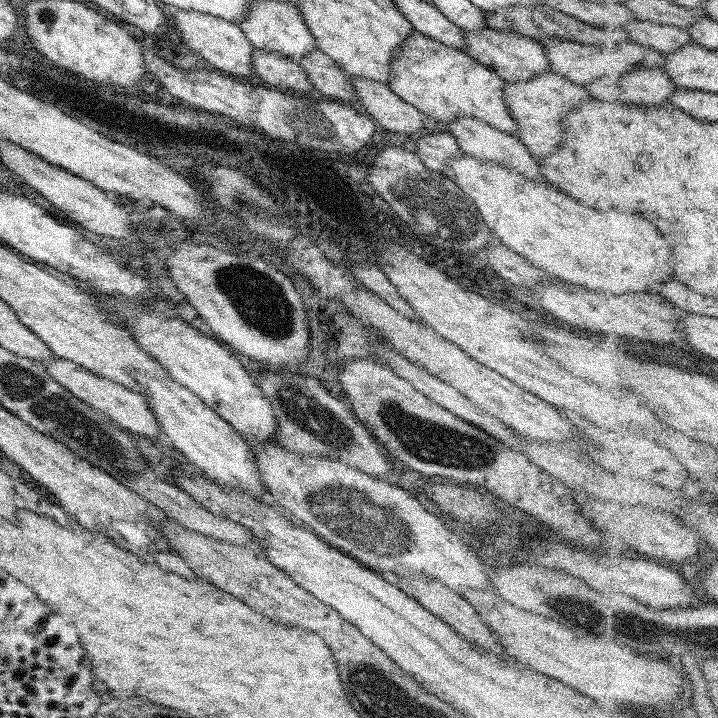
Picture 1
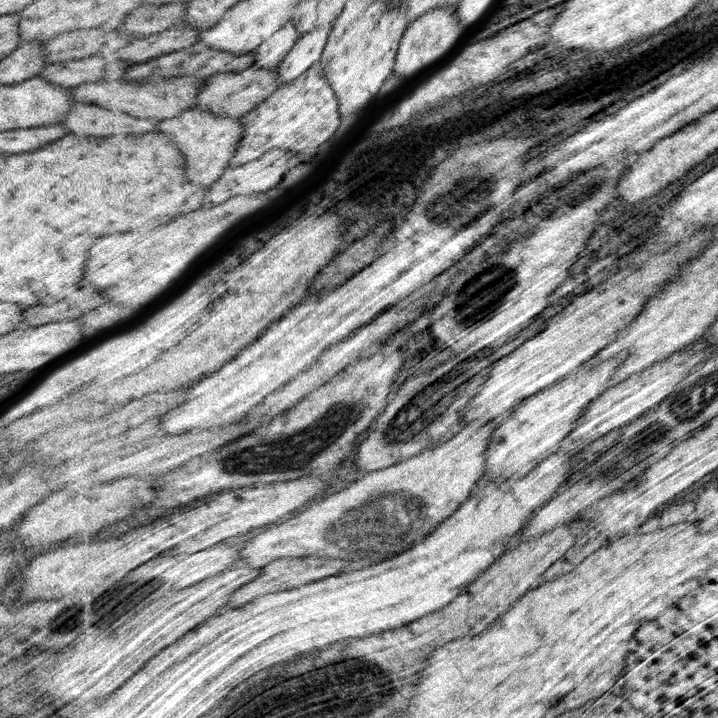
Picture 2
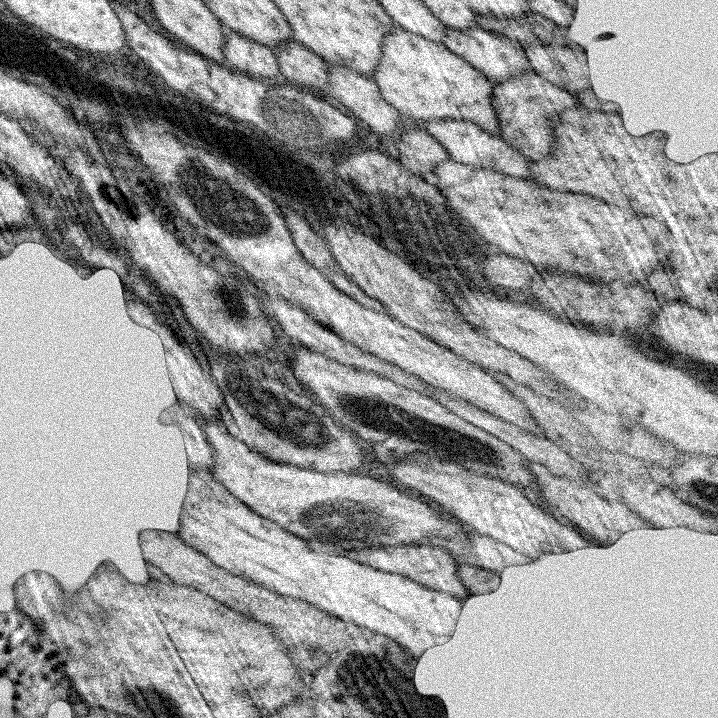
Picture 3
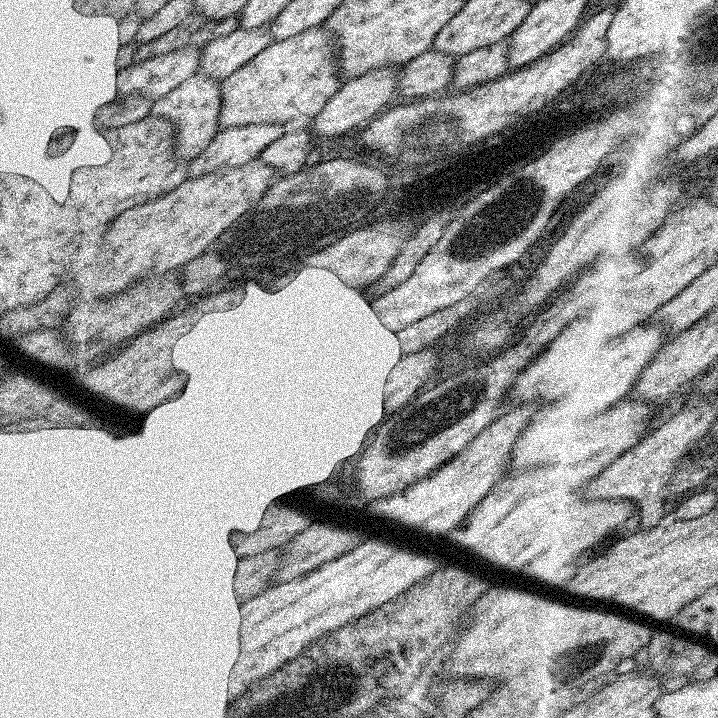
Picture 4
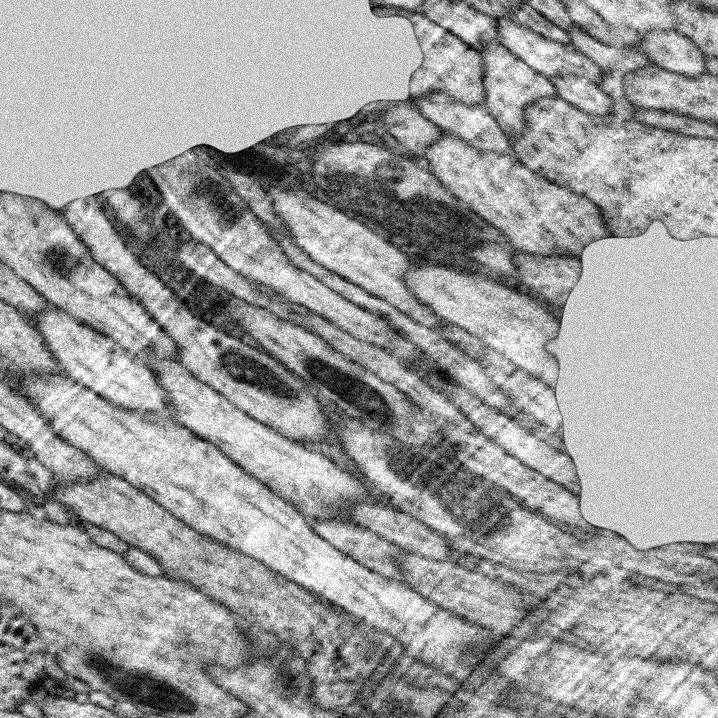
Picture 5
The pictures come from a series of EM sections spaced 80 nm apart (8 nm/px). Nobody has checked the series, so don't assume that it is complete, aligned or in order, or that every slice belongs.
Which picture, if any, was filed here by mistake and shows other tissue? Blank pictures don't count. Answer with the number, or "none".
none

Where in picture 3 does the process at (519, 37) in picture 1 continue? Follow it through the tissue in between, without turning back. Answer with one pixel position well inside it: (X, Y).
(494, 56)

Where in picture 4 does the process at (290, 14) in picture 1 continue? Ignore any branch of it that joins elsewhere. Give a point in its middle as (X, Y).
(497, 13)

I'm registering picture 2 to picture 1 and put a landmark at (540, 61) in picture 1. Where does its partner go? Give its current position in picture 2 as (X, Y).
(191, 107)

